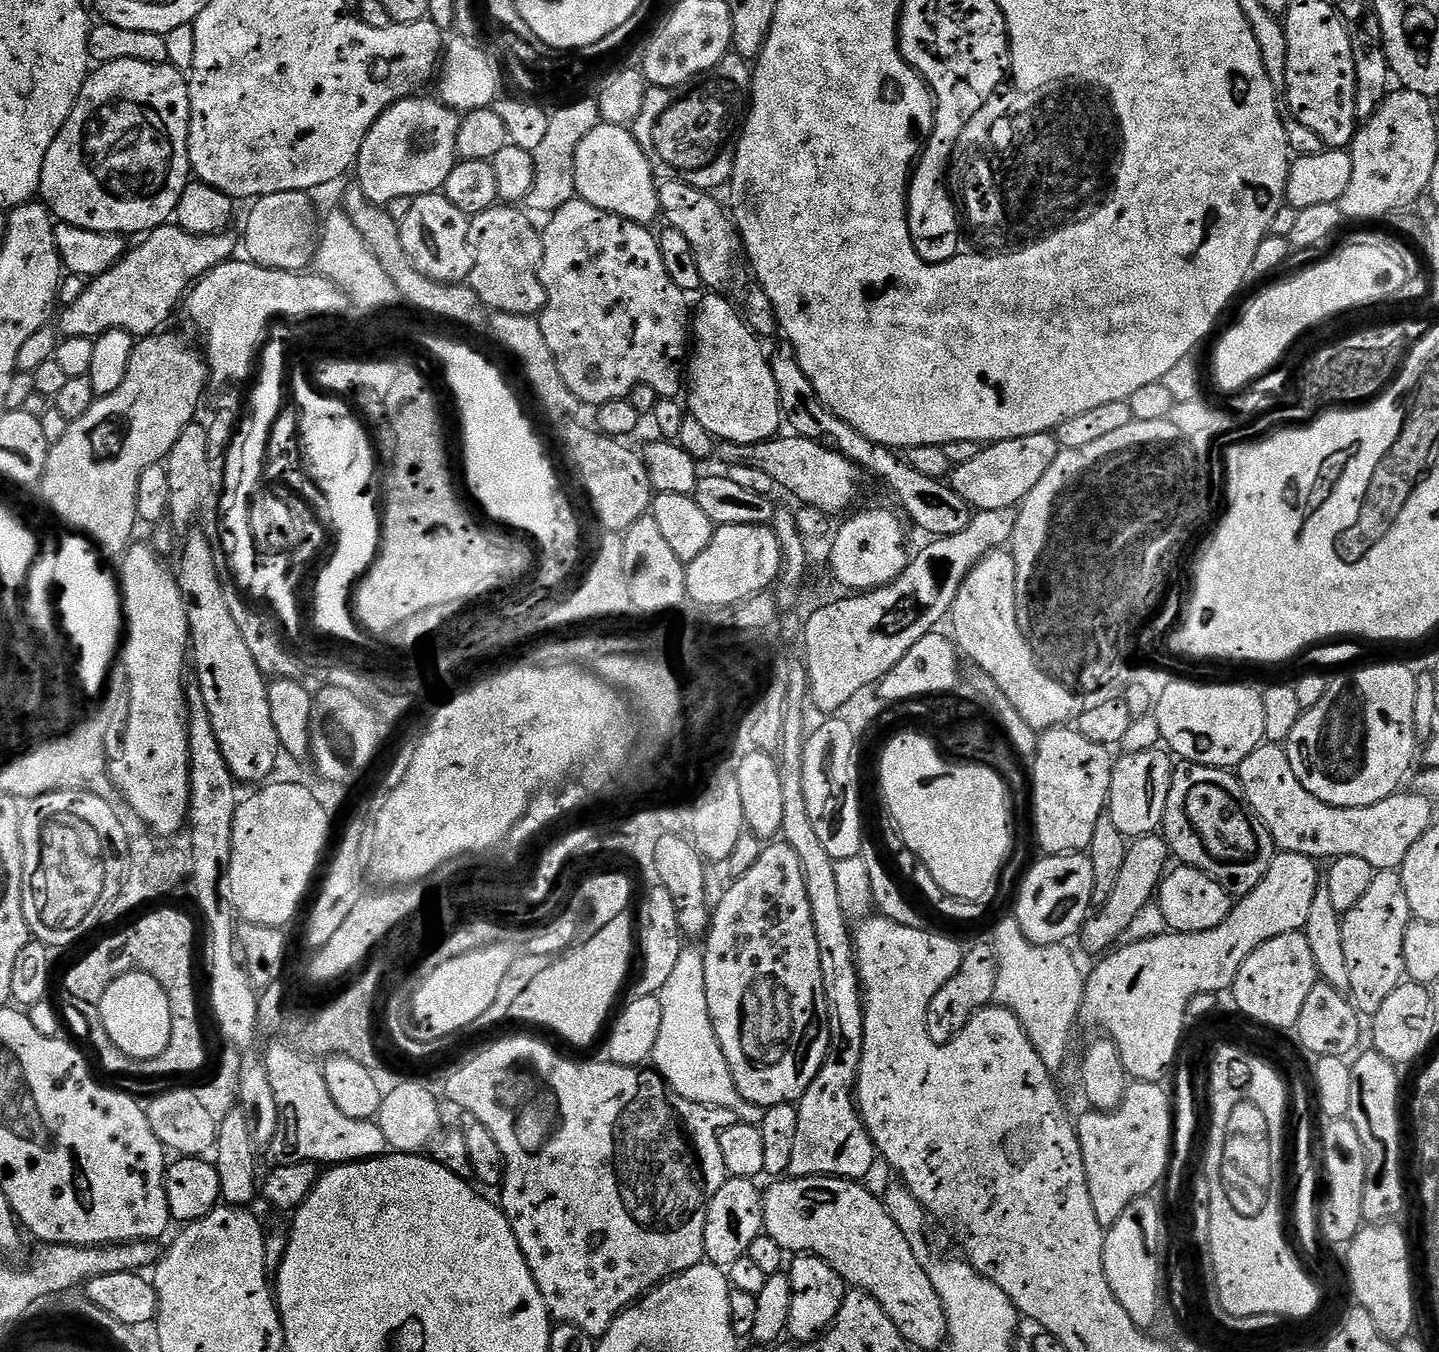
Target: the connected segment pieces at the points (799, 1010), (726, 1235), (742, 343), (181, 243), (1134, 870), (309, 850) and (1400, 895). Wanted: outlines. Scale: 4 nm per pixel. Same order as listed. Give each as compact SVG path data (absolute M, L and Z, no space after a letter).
M783 842L769 843L762 850L758 862L754 862L754 866L746 870L746 874L735 877L731 883L732 885L721 894L720 901L717 904L715 901L710 912L708 930L702 940L706 966L706 1006L710 1006L714 1034L718 1034L718 1042L730 1066L734 1086L738 1086L738 1094L767 1110L773 1108L775 1104L799 1101L824 1061L828 1045L828 1029L826 998L822 990L822 961L818 959L818 934L814 934L814 914L810 914L810 896L806 894L806 878L802 874L802 862L798 862L798 854L794 854L790 845Z
M725 1179L724 1184L708 1203L704 1223L704 1255L707 1263L727 1270L738 1258L747 1256L750 1242L764 1232L764 1200L761 1189L750 1180Z
M704 294L699 297L700 305L695 305L694 315L690 320L690 359L686 364L686 399L687 411L695 420L702 422L706 430L717 441L730 443L754 444L769 441L777 435L782 426L778 385L774 382L769 364L769 353L748 326L748 321L724 294Z
M175 222L163 224L153 232L147 233L140 245L129 247L122 259L106 274L93 276L87 281L84 293L65 310L61 311L58 332L61 337L93 338L106 334L106 330L126 330L133 338L143 338L157 335L165 327L164 324L172 316L176 307L181 307L182 301L187 297L191 287L220 264L233 259L238 252L238 240L231 236L231 231L225 230L214 236L199 236L182 230Z
M1163 835L1137 836L1129 843L1126 860L1122 862L1122 870L1114 881L1114 890L1110 890L1110 898L1106 898L1106 902L1099 905L1095 913L1096 920L1094 916L1084 921L1082 937L1084 936L1086 951L1105 953L1127 933L1130 922L1134 922L1134 918L1142 914L1147 904L1153 903L1154 893L1159 889L1169 867L1168 860L1170 861L1170 849Z
M265 783L261 787L265 788L254 793L249 800L248 797L241 799L237 807L232 831L232 857L226 877L226 896L234 912L236 907L235 915L241 921L261 924L267 928L284 928L295 918L296 911L312 884L312 875L320 864L320 855L328 840L330 812L319 804L311 787L272 783Z
M1380 870L1370 882L1370 890L1362 894L1358 906L1354 906L1342 916L1342 946L1345 947L1346 967L1350 970L1350 986L1348 992L1350 999L1357 1009L1365 1017L1372 1017L1386 1002L1389 994L1394 994L1398 985L1405 983L1404 955L1402 954L1402 942L1406 942L1406 930L1414 917L1410 910L1410 902L1406 898L1406 886L1402 886L1402 878L1399 871Z

